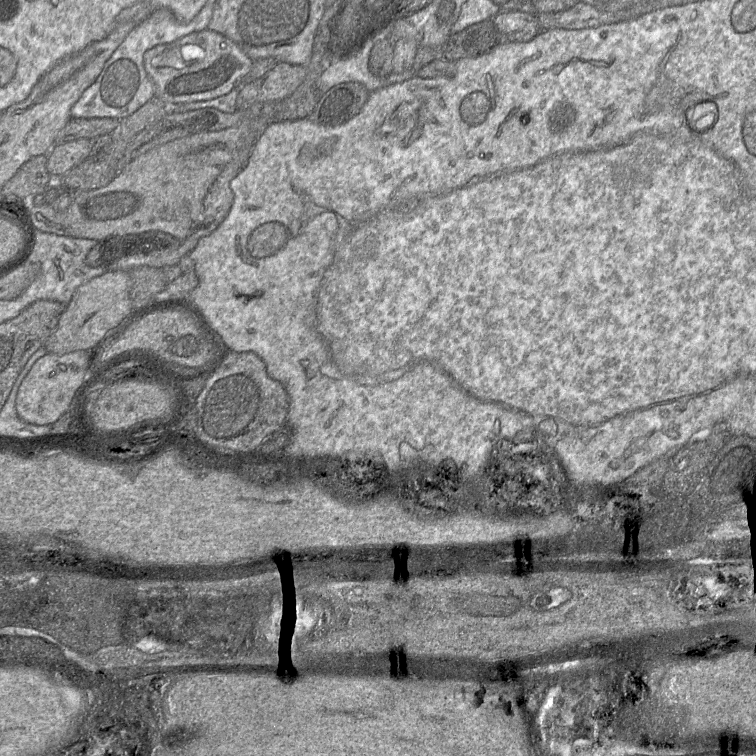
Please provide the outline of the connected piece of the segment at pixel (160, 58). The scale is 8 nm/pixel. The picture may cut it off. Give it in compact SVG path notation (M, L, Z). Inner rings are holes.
M208 28L144 53L144 68L155 85L155 97L173 104L211 100L239 88L253 60L232 40Z

